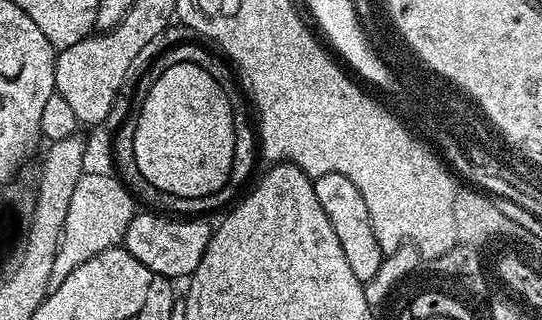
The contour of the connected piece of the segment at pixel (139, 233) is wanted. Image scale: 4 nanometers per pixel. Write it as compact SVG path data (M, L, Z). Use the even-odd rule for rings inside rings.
M150 210L142 211L130 220L124 237L126 251L132 254L132 258L144 262L144 266L148 266L148 270L156 274L167 278L189 278L196 266L200 266L200 258L204 258L204 250L212 235L211 225L206 225L202 218L171 218Z

